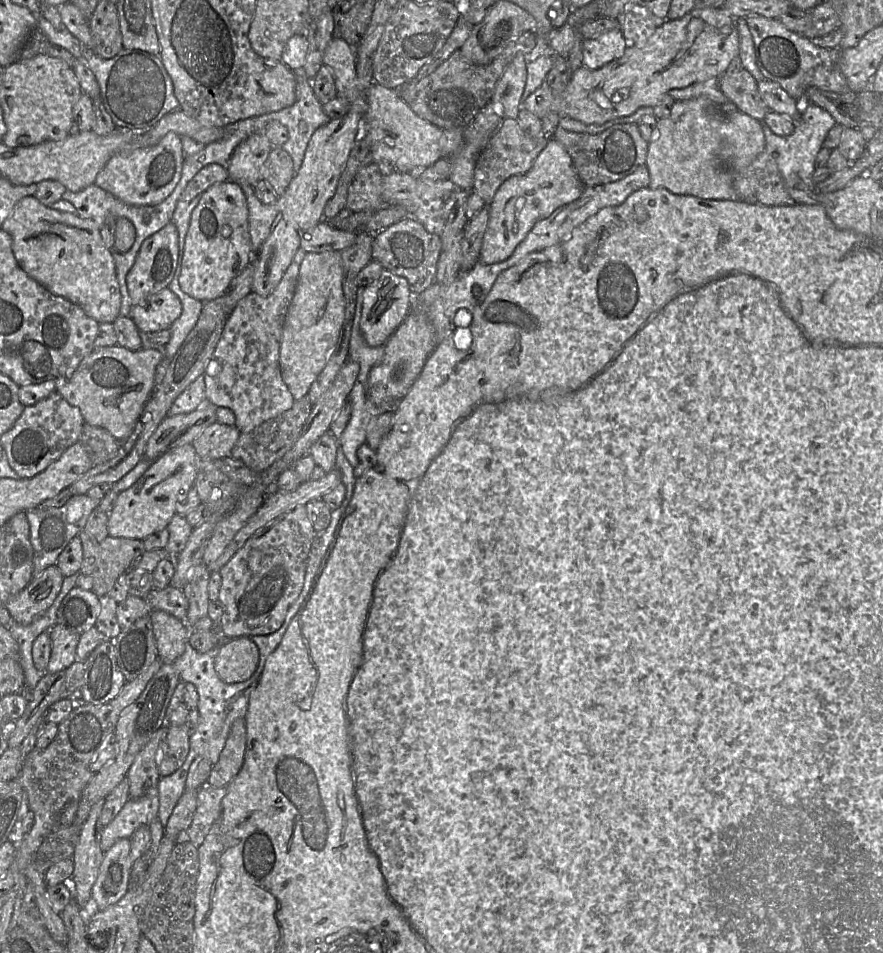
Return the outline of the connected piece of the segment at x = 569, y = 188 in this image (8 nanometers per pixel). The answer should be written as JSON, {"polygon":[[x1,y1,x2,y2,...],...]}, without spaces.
{"polygon":[[554,137,549,139,527,173,510,177,497,190,490,205,489,221,482,241,479,262,489,265,509,259,537,222,547,219,559,207,577,200,585,187,563,145]]}

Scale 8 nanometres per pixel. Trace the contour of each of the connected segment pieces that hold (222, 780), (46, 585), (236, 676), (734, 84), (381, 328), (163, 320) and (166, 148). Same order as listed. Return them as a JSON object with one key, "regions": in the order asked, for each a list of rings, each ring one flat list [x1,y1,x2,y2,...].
{"regions":[[[245,718,237,719,231,726,218,761,212,766,208,778,210,786,216,788,227,787,239,773,244,763,246,740]],[[49,566,3,606,9,611,12,620,29,625,52,605,62,588,63,580,59,568]],[[241,636,218,646,214,666,219,678,232,684,248,680,256,671,258,663,257,645,248,636]],[[738,57,718,77,718,83,728,101,740,112,760,122,763,120,768,109,758,92,757,81,743,69]],[[384,269,376,282,363,289,360,331,366,343,384,345,410,313,413,299,407,280]],[[167,287,132,306,129,317,141,332,151,334,170,329,181,313,179,298]],[[167,133,158,144,133,152,120,152,111,157,97,174,94,185,124,203,134,206,155,206,163,202,180,180,184,164,181,136]]]}

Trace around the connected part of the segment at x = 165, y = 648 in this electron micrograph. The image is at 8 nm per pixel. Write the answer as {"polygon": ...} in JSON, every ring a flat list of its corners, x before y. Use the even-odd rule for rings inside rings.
{"polygon":[[151,610,150,617,158,658,163,663,173,663,183,654,191,629,162,610]]}

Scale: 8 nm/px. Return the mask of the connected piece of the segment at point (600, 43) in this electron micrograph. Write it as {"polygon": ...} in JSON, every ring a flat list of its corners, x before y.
{"polygon":[[620,28,603,33,596,39,582,42,582,67,590,70,601,68,605,64,620,58,625,51,626,41]]}

